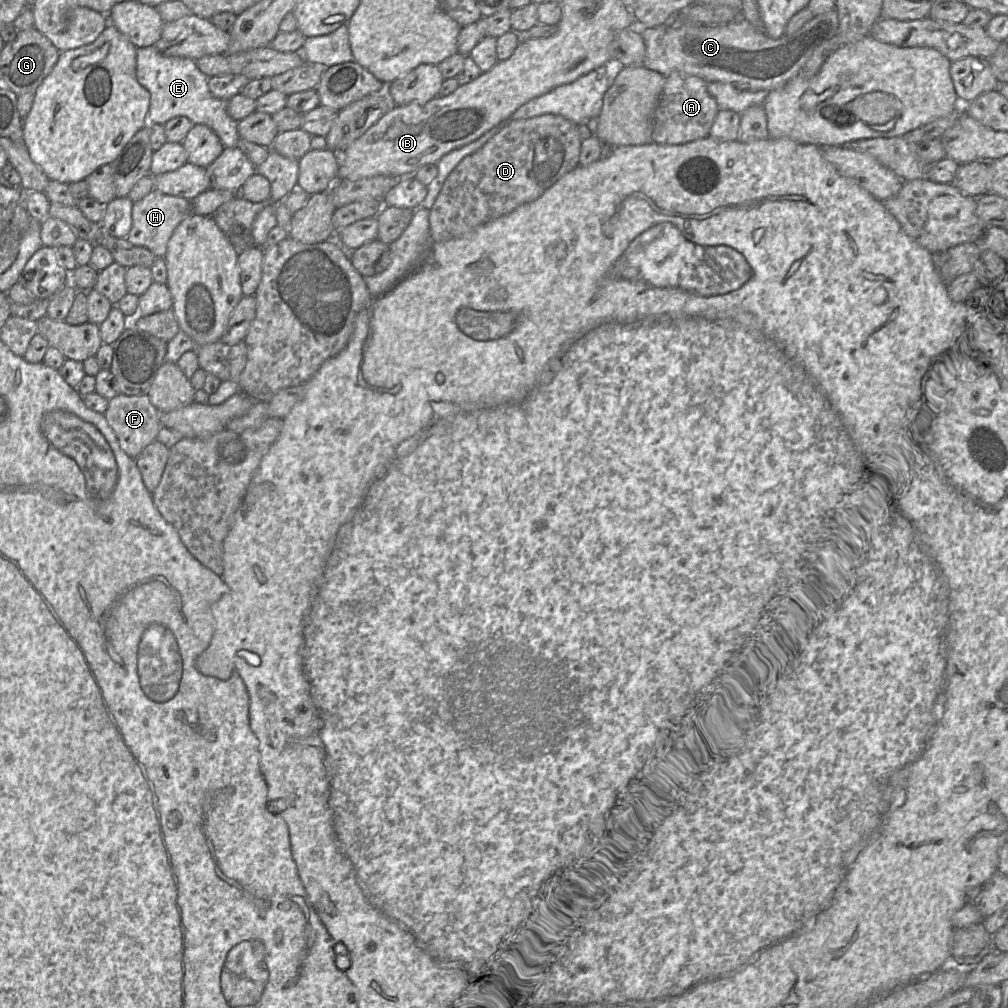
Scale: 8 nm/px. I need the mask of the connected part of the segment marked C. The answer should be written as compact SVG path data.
M835 9L818 14L804 24L798 31L778 39L770 38L764 31L744 19L737 19L728 24L704 26L694 23L682 23L681 16L675 16L670 22L650 28L639 28L643 38L646 55L643 66L659 72L664 77L673 72L686 76L697 76L706 82L723 82L741 90L772 91L787 84L802 73L813 52L822 44L836 36L839 31L839 19Z

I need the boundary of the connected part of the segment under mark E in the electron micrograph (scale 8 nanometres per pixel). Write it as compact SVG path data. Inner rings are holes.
M155 46L136 49L136 78L150 93L148 124L164 125L178 116L187 117L193 124L210 127L220 138L224 147L235 148L239 140L238 122L227 112L228 100L212 95L207 77L195 60L186 57L166 56Z

